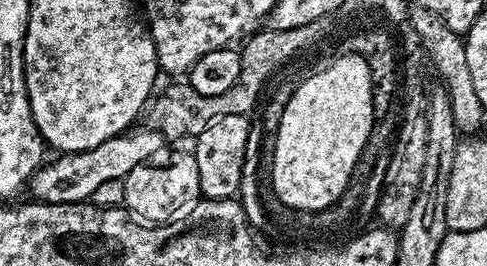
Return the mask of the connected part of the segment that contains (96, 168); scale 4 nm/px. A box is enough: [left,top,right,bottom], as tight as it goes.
[28,129,164,203]

